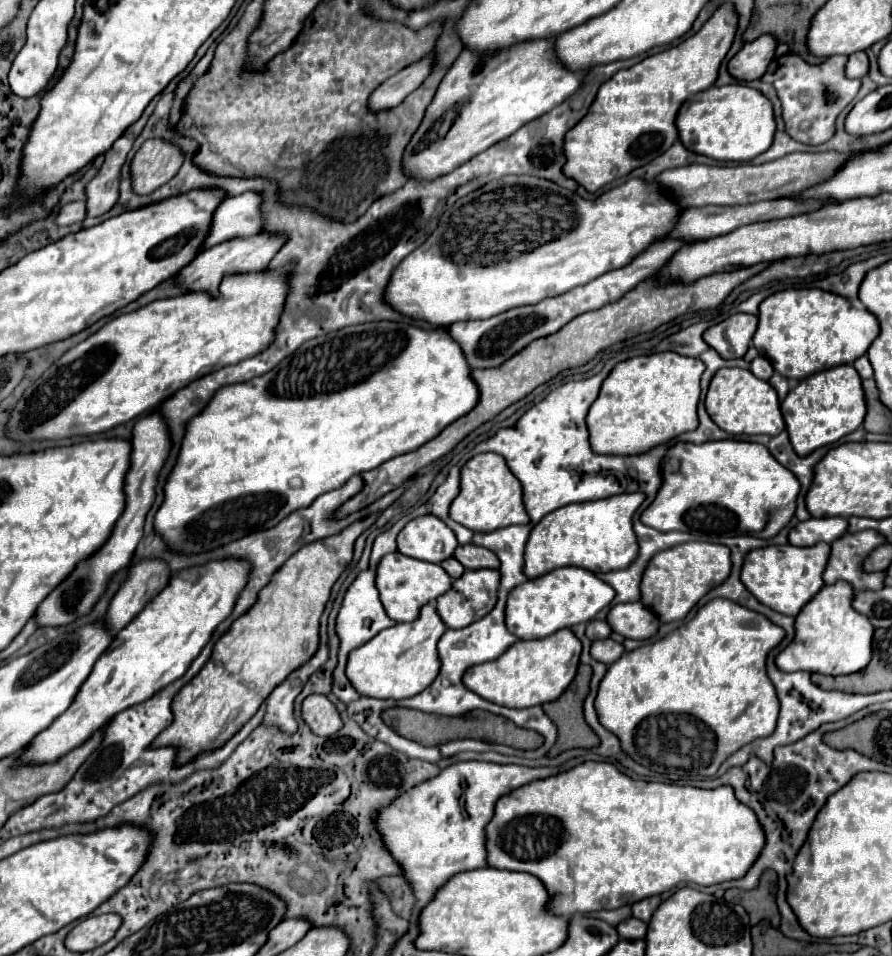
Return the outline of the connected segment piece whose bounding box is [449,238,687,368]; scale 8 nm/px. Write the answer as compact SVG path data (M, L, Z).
M667 238L665 242L653 246L653 250L647 250L645 254L641 254L641 258L637 258L637 262L631 262L629 266L623 266L619 270L611 270L603 276L599 276L597 280L585 284L585 286L577 286L561 296L553 296L553 298L545 298L539 304L533 306L519 306L519 308L511 308L503 314L497 314L493 318L487 320L467 320L467 322L455 322L449 326L449 334L459 342L459 346L465 350L467 354L467 362L471 368L493 368L499 366L501 362L505 362L507 358L511 358L513 354L517 354L519 350L523 350L523 346L527 346L529 342L549 336L553 332L557 332L561 326L565 326L569 320L573 320L575 316L589 312L589 310L599 310L601 306L615 302L617 298L623 298L629 290L633 290L633 286L637 286L639 282L647 280L649 276L659 274L661 268L665 268L669 264L669 260L685 246L687 242L681 238Z

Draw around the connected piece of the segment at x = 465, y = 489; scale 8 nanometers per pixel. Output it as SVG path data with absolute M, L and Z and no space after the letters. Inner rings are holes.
M477 454L461 468L461 492L451 504L451 518L473 532L493 532L513 524L529 524L521 500L521 484L511 474L503 456Z

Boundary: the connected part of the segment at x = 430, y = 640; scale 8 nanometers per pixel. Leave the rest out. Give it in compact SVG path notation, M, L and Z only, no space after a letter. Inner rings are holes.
M427 604L425 608L421 608L421 614L415 622L395 624L377 634L365 646L353 650L347 662L347 678L361 696L381 700L411 698L429 688L437 678L441 670L437 642L445 630L447 626L443 624L437 610Z

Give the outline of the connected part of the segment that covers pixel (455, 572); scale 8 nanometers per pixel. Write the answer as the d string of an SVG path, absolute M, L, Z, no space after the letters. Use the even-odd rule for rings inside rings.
M447 558L447 560L443 560L443 562L441 562L441 566L445 568L445 572L447 572L453 580L457 580L457 578L465 572L465 568L463 568L455 558Z

